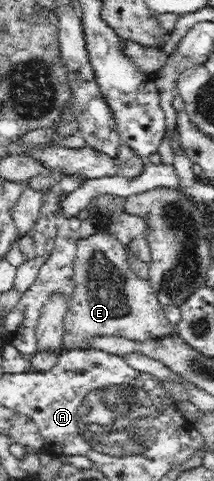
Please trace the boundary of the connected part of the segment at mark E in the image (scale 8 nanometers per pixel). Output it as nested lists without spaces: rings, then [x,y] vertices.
[[[103,218],[97,219],[99,220],[98,231],[96,231],[96,233],[92,233],[92,235],[90,235],[90,237],[86,239],[78,240],[77,243],[77,250],[73,263],[73,295],[71,296],[71,301],[69,302],[69,309],[67,310],[67,313],[65,314],[63,319],[63,346],[70,350],[90,348],[90,339],[106,336],[118,336],[126,339],[129,338],[138,343],[144,343],[147,342],[148,339],[161,339],[165,337],[170,337],[171,335],[175,334],[172,323],[168,321],[165,309],[158,302],[157,292],[153,288],[151,288],[151,284],[148,280],[136,276],[130,270],[126,257],[126,251],[128,247],[123,243],[120,243],[120,240],[116,237],[116,235],[112,233],[112,231],[107,231],[104,229],[100,222],[100,220],[102,220]]]

